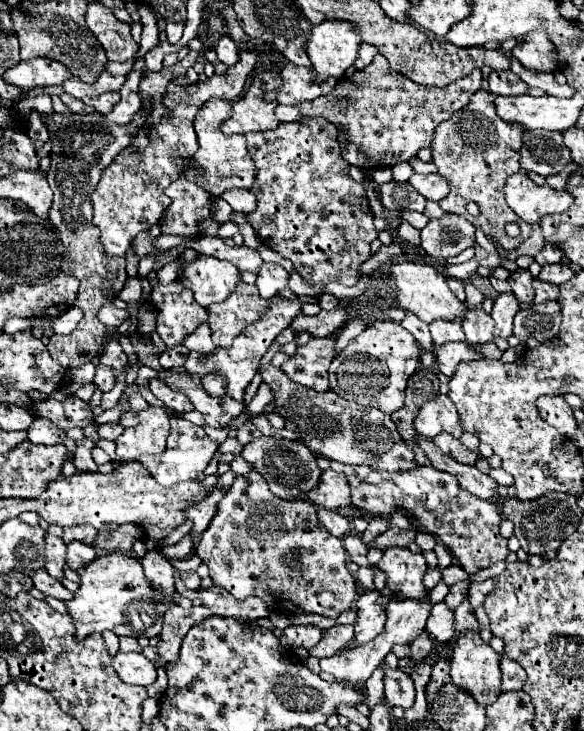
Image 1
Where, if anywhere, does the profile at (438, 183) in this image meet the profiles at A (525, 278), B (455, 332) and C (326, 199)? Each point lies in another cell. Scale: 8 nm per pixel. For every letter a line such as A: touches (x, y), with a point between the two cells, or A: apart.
A: apart
B: apart
C: apart

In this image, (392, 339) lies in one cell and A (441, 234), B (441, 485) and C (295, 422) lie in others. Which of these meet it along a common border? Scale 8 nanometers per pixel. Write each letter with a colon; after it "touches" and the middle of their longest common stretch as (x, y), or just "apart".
A: apart
B: apart
C: touches (358, 402)

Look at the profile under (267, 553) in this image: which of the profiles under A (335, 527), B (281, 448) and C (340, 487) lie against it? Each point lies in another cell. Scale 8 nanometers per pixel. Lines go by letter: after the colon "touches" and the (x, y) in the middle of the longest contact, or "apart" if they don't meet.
A: touches (325, 527)
B: touches (273, 492)
C: touches (312, 501)

